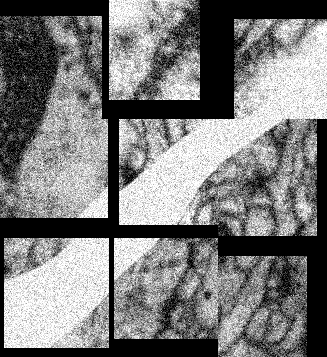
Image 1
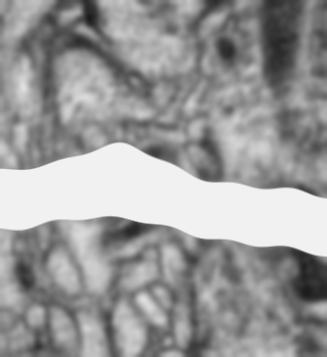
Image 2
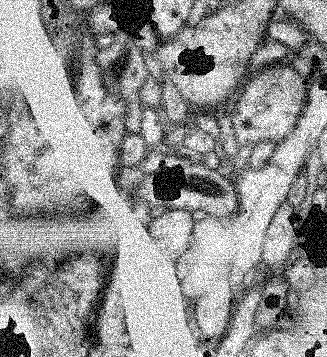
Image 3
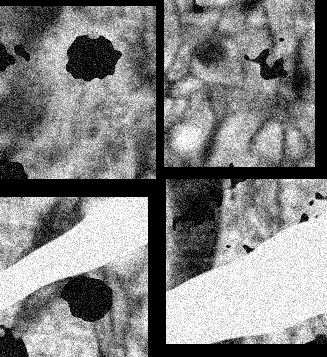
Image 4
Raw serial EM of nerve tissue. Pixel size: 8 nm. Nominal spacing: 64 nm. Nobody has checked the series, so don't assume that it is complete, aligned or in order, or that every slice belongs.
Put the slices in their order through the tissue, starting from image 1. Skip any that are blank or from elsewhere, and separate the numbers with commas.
1, 4, 2, 3

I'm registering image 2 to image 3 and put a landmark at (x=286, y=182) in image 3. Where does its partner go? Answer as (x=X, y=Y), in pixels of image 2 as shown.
(x=56, y=229)

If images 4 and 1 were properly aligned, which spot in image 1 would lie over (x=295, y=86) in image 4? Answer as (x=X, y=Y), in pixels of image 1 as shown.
(x=283, y=276)

